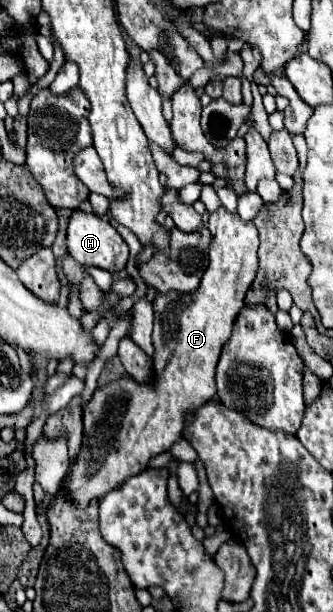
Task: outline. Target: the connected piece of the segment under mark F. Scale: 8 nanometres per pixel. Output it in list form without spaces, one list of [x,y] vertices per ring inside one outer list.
[[[223,206],[209,216],[207,224],[211,232],[209,246],[209,266],[197,288],[189,296],[177,296],[177,292],[157,294],[153,302],[155,328],[153,328],[153,380],[139,384],[135,380],[119,378],[111,380],[105,386],[93,392],[93,398],[83,406],[83,444],[79,456],[67,470],[67,476],[61,484],[63,496],[75,504],[75,508],[85,510],[93,500],[101,500],[109,490],[121,488],[127,478],[137,476],[147,468],[147,462],[167,452],[177,440],[181,440],[181,430],[185,416],[207,400],[215,396],[215,366],[221,354],[223,344],[231,336],[233,320],[245,304],[245,292],[251,288],[257,274],[257,248],[259,236],[253,222],[243,222],[239,216],[229,214]]]

